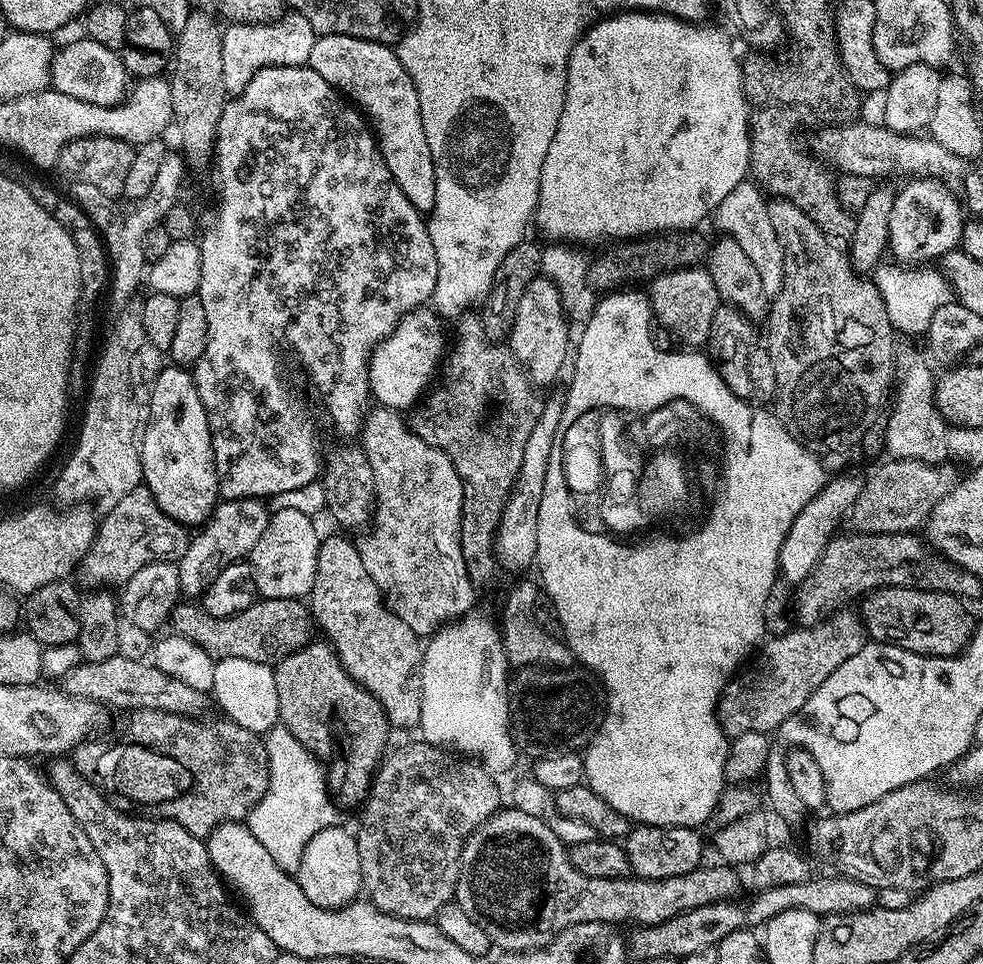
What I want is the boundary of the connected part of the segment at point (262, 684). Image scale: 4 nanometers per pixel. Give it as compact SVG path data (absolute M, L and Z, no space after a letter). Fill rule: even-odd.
M222 658L214 666L214 686L211 699L223 715L238 726L257 734L267 734L280 724L278 690L274 686L274 668L271 663L250 662L250 658Z

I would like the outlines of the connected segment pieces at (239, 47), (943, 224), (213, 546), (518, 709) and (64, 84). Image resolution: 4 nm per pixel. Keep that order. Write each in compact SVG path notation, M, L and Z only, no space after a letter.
M285 11L278 20L268 24L234 24L229 23L223 29L222 42L222 82L230 94L239 94L246 90L250 78L263 68L274 66L304 66L314 50L316 31L306 22L301 12Z
M912 178L905 184L908 185L896 192L894 210L890 210L891 255L896 255L893 257L901 265L924 266L939 261L947 252L957 251L966 223L966 212L957 193L949 185L931 178Z
M242 498L241 500L224 500L217 503L216 509L208 517L200 532L189 539L186 554L176 564L180 594L184 598L203 597L204 591L226 570L226 566L239 564L251 557L258 538L262 538L262 530L266 530L269 505L263 499Z
M529 666L511 677L512 730L532 758L583 750L600 729L606 711L604 685L587 670L576 671Z
M80 36L80 39L61 49L59 47L53 53L51 78L51 87L55 91L89 102L90 105L111 106L123 103L130 90L130 77L119 53L87 36Z

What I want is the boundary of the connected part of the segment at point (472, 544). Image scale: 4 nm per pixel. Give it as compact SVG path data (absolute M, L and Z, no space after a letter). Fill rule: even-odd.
M479 315L461 316L455 328L456 345L453 348L451 345L442 364L444 381L441 382L440 388L433 387L419 401L418 407L411 413L413 416L412 420L410 416L410 427L427 444L431 444L433 448L441 448L452 459L454 470L458 470L462 478L464 487L460 527L462 558L466 558L466 570L473 585L481 586L480 584L486 583L495 572L498 572L498 561L494 551L496 531L500 525L502 510L522 470L522 454L526 451L526 442L530 442L534 424L542 414L545 397L536 393L539 392L537 385L533 384L528 371L507 343L497 342L484 333Z

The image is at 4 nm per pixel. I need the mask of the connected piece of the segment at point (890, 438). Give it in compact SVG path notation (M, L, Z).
M912 352L906 353L905 356L903 353L902 360L908 365L901 376L899 373L894 399L891 401L892 413L888 416L888 426L884 426L882 430L887 455L898 460L943 464L949 459L946 434L950 425L936 408L937 377L932 376L931 370L922 361L916 360Z

